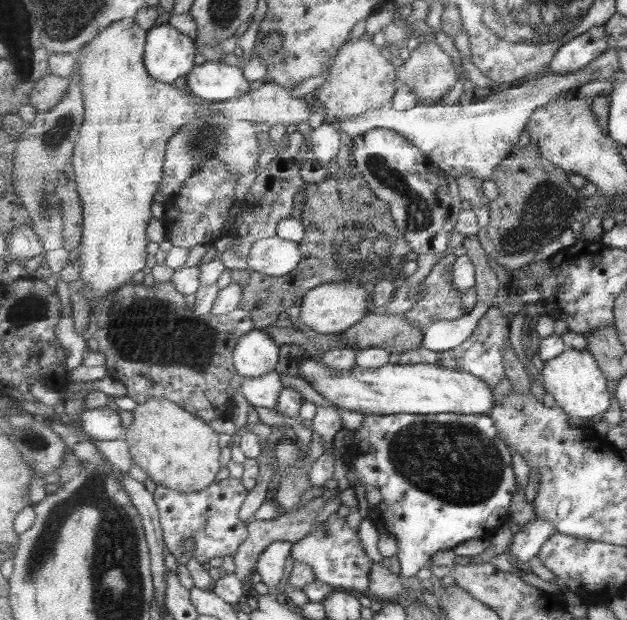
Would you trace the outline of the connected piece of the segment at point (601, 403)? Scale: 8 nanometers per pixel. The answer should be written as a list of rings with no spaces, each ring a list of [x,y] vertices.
[[[567,348],[560,356],[544,362],[542,384],[546,397],[555,399],[569,416],[578,418],[599,417],[610,408],[610,390],[606,384],[607,375],[599,367],[599,362],[587,348],[584,350]]]

